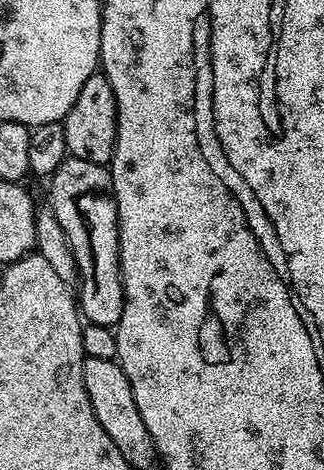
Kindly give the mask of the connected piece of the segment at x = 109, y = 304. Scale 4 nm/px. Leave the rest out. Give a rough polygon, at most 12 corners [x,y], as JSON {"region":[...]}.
{"region":[[68,155],[49,206],[79,267],[88,324],[114,329],[125,294],[111,173]]}

